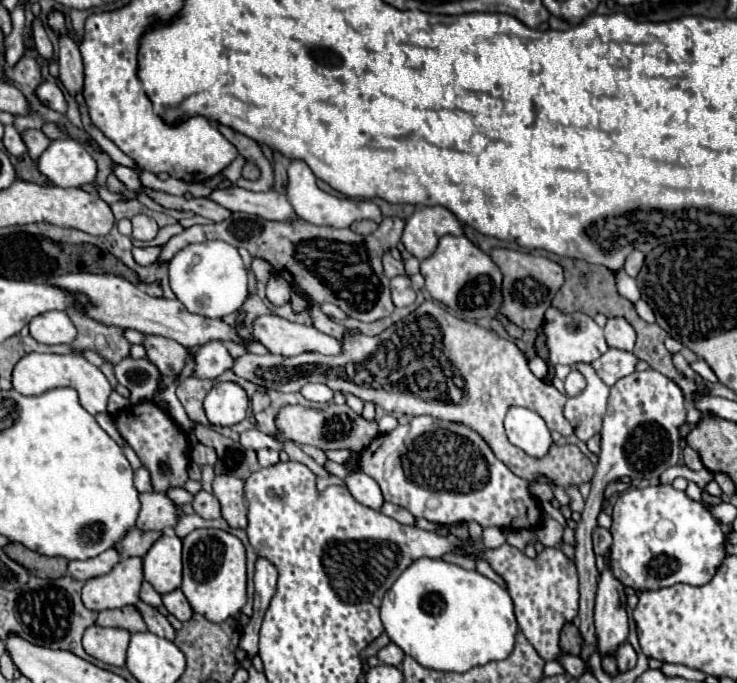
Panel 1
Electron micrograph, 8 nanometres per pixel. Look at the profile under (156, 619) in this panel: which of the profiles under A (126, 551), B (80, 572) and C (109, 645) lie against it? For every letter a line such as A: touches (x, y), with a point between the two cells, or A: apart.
A: apart
B: apart
C: apart

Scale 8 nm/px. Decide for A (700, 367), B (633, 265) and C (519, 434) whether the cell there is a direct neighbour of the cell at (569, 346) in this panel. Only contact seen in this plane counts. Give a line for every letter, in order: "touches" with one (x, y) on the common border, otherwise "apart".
A: apart
B: apart
C: apart

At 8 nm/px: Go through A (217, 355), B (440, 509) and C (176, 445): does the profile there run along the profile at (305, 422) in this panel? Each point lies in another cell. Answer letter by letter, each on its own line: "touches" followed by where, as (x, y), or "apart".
A: apart
B: touches (370, 443)
C: apart

